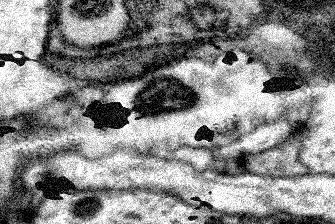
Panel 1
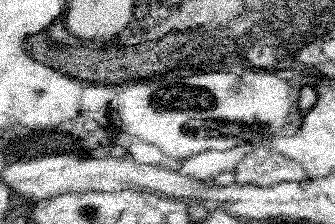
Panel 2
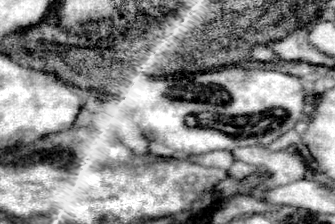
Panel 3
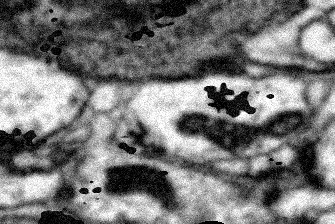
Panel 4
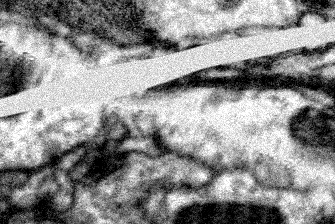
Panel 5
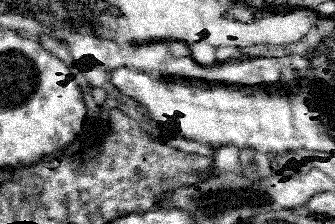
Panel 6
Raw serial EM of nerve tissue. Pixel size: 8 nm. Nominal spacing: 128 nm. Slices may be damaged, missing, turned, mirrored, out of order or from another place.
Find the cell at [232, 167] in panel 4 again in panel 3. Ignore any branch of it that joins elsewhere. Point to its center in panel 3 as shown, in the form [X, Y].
[285, 169]

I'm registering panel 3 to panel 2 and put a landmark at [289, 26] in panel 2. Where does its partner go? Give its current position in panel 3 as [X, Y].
[293, 19]

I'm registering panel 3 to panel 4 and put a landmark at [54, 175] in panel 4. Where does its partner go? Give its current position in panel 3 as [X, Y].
[51, 182]

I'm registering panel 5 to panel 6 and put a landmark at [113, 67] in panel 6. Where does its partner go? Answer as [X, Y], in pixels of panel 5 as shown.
[100, 53]

